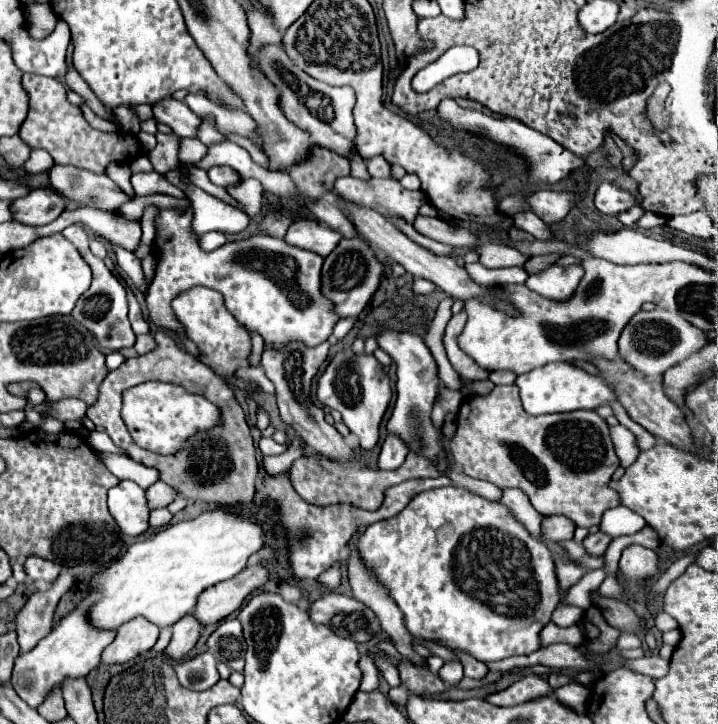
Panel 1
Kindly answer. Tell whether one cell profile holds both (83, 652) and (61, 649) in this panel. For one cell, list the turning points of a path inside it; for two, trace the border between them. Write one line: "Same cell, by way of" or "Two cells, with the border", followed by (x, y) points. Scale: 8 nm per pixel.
Same cell, by way of (72, 655)

